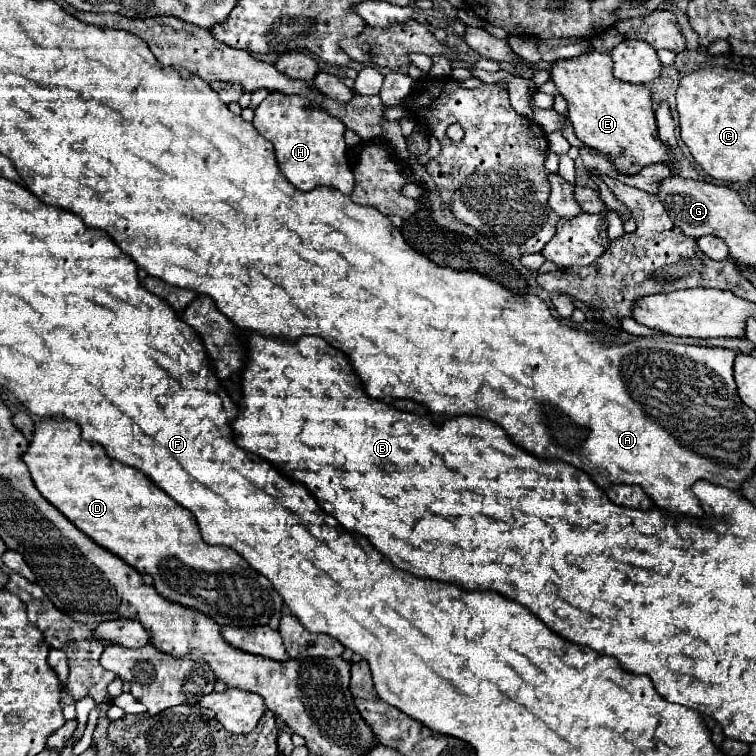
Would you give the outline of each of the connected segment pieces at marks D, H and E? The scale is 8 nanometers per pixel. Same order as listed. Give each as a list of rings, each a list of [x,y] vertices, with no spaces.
[[[57,418],[39,420],[35,424],[33,440],[29,442],[29,448],[23,452],[21,460],[25,460],[33,484],[49,504],[63,512],[69,522],[73,522],[101,548],[119,556],[139,574],[151,574],[157,594],[165,600],[193,608],[213,618],[221,626],[265,626],[269,624],[271,616],[283,610],[283,598],[263,574],[253,570],[233,548],[203,542],[195,516],[191,516],[187,508],[167,496],[143,472],[105,456],[105,450],[99,444],[85,442],[77,422]]]
[[[271,92],[255,108],[253,126],[263,138],[273,142],[279,170],[301,192],[309,192],[309,190],[313,190],[317,186],[329,186],[329,188],[335,188],[335,190],[339,190],[343,194],[353,192],[355,180],[353,180],[353,172],[351,172],[349,162],[347,162],[347,144],[345,144],[345,138],[343,138],[345,124],[341,120],[337,120],[335,116],[329,116],[323,108],[309,108],[309,104],[305,104],[305,100],[301,100],[299,96],[281,96],[279,92]]]
[[[601,52],[581,54],[571,60],[557,60],[551,80],[569,104],[569,120],[575,136],[589,148],[605,154],[619,174],[633,176],[651,164],[671,164],[673,150],[657,134],[655,112],[651,108],[651,90],[645,84],[621,82],[611,72],[611,56]]]

